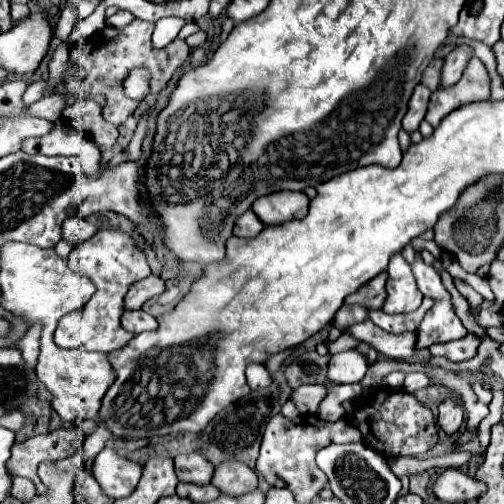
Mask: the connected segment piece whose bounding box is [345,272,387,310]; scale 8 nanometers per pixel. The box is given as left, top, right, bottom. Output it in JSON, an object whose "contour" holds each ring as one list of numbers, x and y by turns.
{"contour":[[381,272,379,276,375,276,375,280,369,280,367,284,363,284,363,288,359,288,355,294,347,296,347,304,359,304,365,306,367,310,379,310,383,306,383,300,387,296,385,292,385,282,387,282,387,272]]}

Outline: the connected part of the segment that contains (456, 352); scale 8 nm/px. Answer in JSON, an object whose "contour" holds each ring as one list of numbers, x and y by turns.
{"contour":[[467,334,465,338,455,340,455,342,431,346,429,352,431,352,431,356,445,356,451,362,463,362,463,360,469,360,475,356,477,346,479,346,479,338,473,334]]}

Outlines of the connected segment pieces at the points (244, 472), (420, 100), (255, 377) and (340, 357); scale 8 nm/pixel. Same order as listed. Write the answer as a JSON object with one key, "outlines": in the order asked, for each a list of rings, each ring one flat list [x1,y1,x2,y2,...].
{"outlines":[[[227,460,215,468,211,484,215,484,221,494,243,496,257,488,257,474,245,462]],[[423,84,415,86,413,96,409,100,409,110,407,110,405,118,403,118,403,130,405,132,413,132,413,130,419,128,419,124,425,118,425,112,427,112,429,96,431,96,431,90,429,88,425,88]],[[251,364,251,366,247,368,247,382,249,382,251,390,261,390,261,388,267,388,267,386,273,382,273,378,271,378,271,374,267,372,265,366,261,366,261,364]],[[353,348,331,356,327,380,337,384,353,384,359,382,365,376,365,372,367,372,367,358]]]}

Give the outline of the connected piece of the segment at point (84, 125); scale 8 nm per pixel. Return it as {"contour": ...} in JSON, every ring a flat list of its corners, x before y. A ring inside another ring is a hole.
{"contour":[[75,100,61,116,79,132,85,132,99,148,111,148,117,142,117,128,101,116,101,104,95,100]]}

